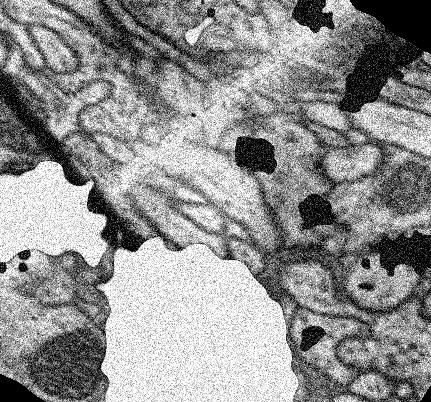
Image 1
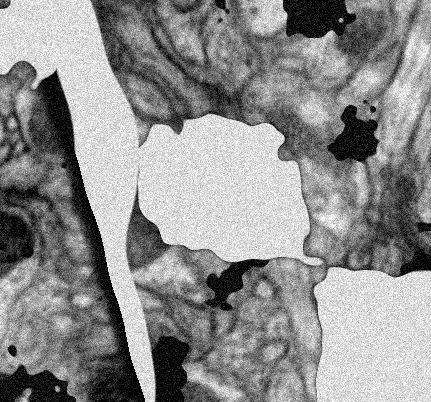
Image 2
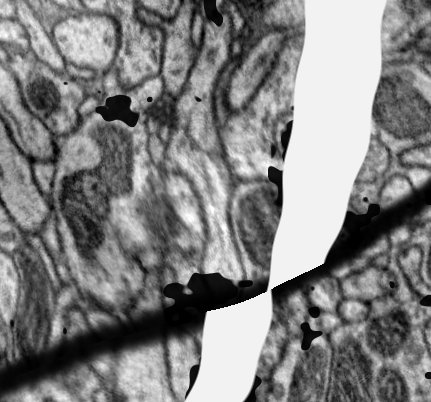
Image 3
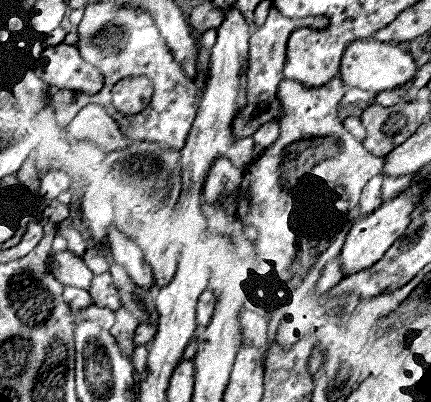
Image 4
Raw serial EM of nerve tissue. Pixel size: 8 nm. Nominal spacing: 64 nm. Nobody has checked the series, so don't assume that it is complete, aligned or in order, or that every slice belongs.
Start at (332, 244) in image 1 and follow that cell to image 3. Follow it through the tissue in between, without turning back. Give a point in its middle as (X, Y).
(88, 105)

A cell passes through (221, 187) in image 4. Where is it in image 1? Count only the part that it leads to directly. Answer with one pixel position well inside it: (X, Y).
(207, 216)

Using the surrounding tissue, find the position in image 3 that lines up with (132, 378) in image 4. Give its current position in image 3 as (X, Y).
(277, 377)

